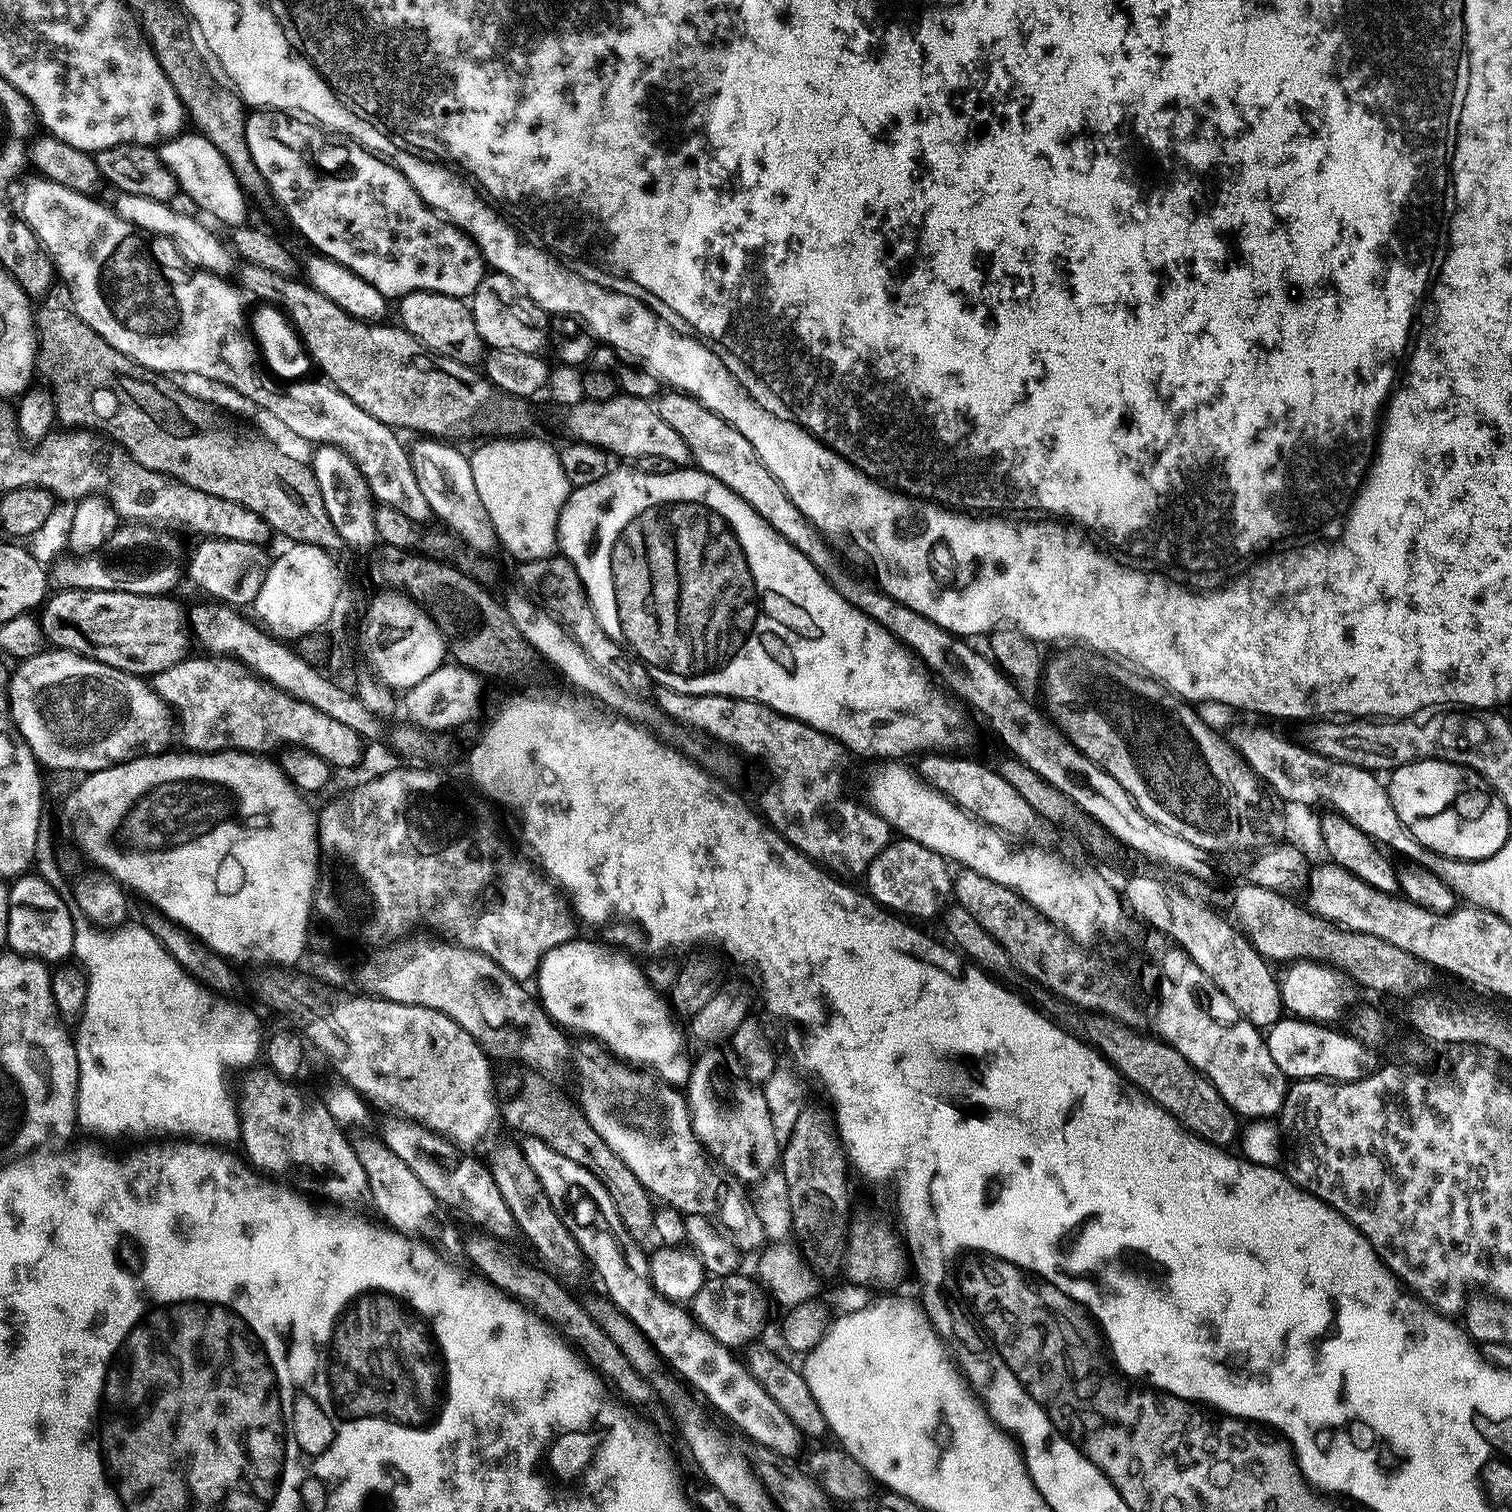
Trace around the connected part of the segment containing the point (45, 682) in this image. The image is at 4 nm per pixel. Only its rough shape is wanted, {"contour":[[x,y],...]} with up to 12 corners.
{"contour":[[59,650],[11,669],[10,720],[41,769],[159,749],[147,679]]}

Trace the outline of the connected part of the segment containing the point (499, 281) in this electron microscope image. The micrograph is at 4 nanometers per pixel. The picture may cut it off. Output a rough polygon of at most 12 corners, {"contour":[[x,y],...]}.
{"contour":[[492,270],[470,297],[488,348],[543,353],[550,320]]}

